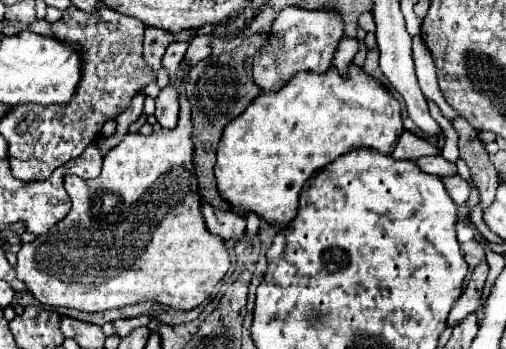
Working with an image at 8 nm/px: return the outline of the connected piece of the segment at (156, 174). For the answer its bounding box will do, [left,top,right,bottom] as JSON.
[17,36,231,312]

